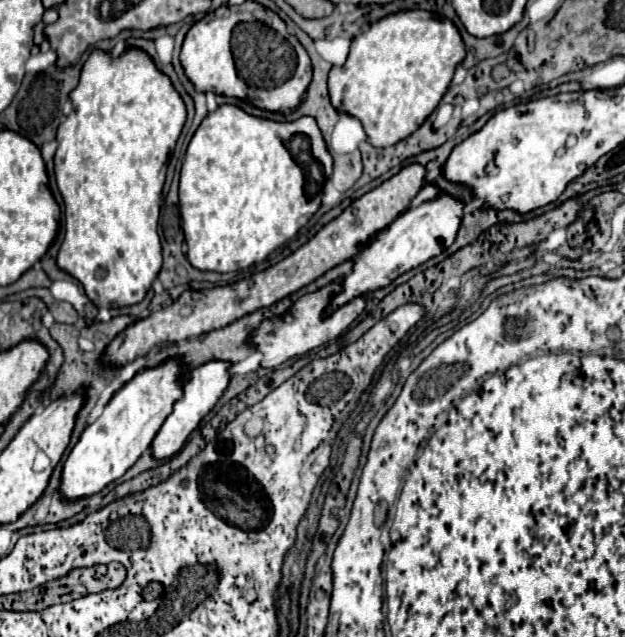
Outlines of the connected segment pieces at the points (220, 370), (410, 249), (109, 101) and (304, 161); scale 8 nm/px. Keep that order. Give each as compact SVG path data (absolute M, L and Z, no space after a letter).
M211 361L205 363L201 367L189 369L183 375L183 397L179 401L175 401L173 413L167 417L167 421L163 423L163 427L159 429L157 437L153 439L153 455L157 459L169 459L173 457L189 439L191 431L199 425L199 421L213 409L213 405L217 403L217 399L221 397L221 393L227 389L229 385L229 363L223 361Z
M443 193L431 201L421 203L415 209L407 209L405 213L401 213L385 231L381 231L359 253L359 257L355 259L353 273L343 277L343 291L331 299L331 305L325 313L331 313L335 307L355 299L357 295L365 295L365 293L371 293L379 287L389 285L401 273L405 273L413 267L419 267L427 259L443 253L455 241L455 237L461 229L463 209L465 209L463 199Z
M131 47L119 57L111 57L103 49L93 49L89 53L87 61L81 67L79 83L69 93L69 99L73 103L73 109L57 129L59 147L57 147L57 153L55 153L55 175L57 175L59 191L61 191L63 201L65 201L65 231L67 231L65 239L63 239L63 245L59 249L59 255L57 255L57 265L63 271L71 273L77 281L83 283L83 289L85 289L87 297L97 307L107 307L109 309L109 307L135 305L135 303L143 301L147 289L151 287L155 275L161 269L161 243L159 243L159 233L157 233L159 231L159 211L161 211L161 191L163 191L163 185L165 185L165 173L167 173L169 155L175 149L175 143L177 143L177 139L181 135L183 125L185 125L187 109L185 109L185 103L183 103L181 95L175 91L171 79L155 65L155 61L149 57L149 53L139 49L139 47Z
M225 103L217 107L217 111L209 113L199 129L195 131L185 159L181 167L181 181L179 181L179 207L181 207L181 221L183 221L183 233L185 233L185 243L187 243L187 259L193 267L201 271L217 271L217 273L229 273L237 269L247 269L253 263L263 261L271 251L275 251L279 245L283 245L287 239L291 239L309 219L311 215L321 207L321 193L325 181L333 173L333 157L327 149L327 143L323 139L323 133L319 125L315 125L313 117L299 117L295 121L271 121L271 119L261 119L255 115L245 113L241 107Z

